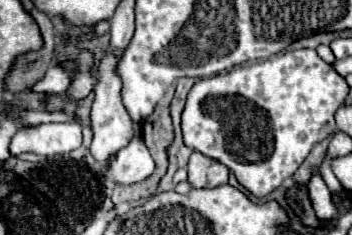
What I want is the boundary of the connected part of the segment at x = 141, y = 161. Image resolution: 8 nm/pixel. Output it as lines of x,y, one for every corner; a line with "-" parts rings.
133,124
133,138
125,148
115,152
107,160
105,176
113,180
113,184
133,184
143,182
153,172
153,158
141,138
141,124

